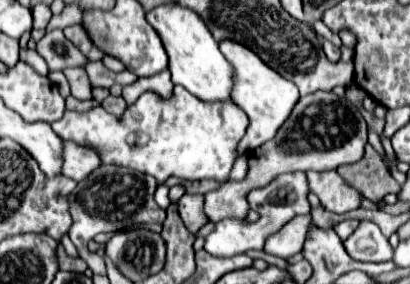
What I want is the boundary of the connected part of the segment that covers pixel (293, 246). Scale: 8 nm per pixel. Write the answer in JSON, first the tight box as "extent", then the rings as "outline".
{"extent":[264,216,310,258],"outline":[[[294,216],[278,232],[266,238],[264,252],[280,256],[280,258],[290,258],[298,254],[304,246],[308,224],[310,224],[310,216]]]}

